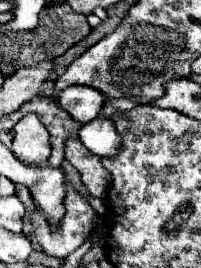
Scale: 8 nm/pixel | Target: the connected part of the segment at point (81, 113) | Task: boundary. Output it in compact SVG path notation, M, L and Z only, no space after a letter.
M68 86L56 96L56 102L66 110L76 122L90 122L98 116L104 96L90 86Z

